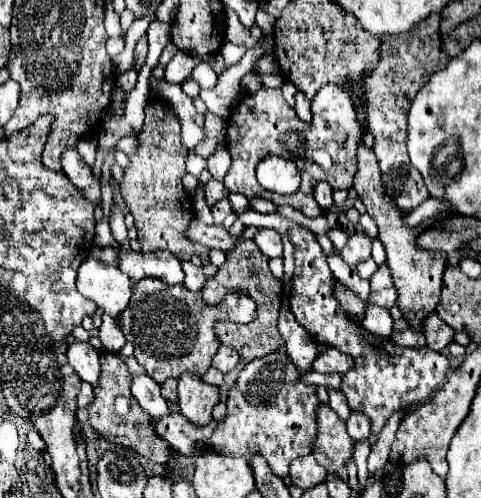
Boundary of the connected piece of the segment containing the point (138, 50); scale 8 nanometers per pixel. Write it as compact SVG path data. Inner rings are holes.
M143 36L137 46L135 46L135 62L133 62L133 68L141 68L141 64L145 62L147 58L147 36Z

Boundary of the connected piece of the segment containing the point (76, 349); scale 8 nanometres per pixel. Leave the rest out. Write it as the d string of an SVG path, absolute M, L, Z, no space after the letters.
M71 342L67 350L69 364L75 368L79 378L83 382L89 382L91 386L99 380L99 352L89 342Z

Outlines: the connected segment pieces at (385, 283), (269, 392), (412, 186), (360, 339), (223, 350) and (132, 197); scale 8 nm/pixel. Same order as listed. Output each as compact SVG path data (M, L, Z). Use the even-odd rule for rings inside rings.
M379 266L377 272L371 276L371 294L369 294L369 304L375 306L385 306L391 308L397 302L397 290L393 286L393 278L387 266Z
M279 350L243 366L235 386L228 392L225 420L197 428L181 414L171 414L153 418L153 430L159 438L167 440L175 452L185 456L205 448L215 448L223 456L251 458L261 454L267 458L271 470L285 478L289 474L289 464L295 458L311 454L317 438L317 408L321 402L315 390L317 386L305 384L291 358Z
M431 14L407 34L383 36L379 48L379 62L375 70L365 74L365 78L357 86L343 84L343 90L347 94L363 94L361 106L367 116L367 132L371 132L375 138L373 152L381 168L385 194L393 198L393 206L399 208L403 214L409 214L413 208L417 208L421 202L429 198L421 174L409 162L405 138L407 138L407 112L415 94L421 90L421 86L429 80L433 72L443 70L449 62L449 56L443 54L441 48L439 22L441 16Z
M245 210L237 214L237 218L243 224L253 226L265 226L281 232L283 236L289 234L293 246L295 246L295 274L291 282L291 296L289 296L289 308L295 314L297 322L315 338L315 342L333 346L345 354L351 354L355 358L355 368L343 374L341 392L349 400L351 410L361 410L371 418L371 432L379 434L389 416L395 410L411 408L417 404L423 404L431 398L433 390L439 388L449 370L447 356L441 352L433 352L429 348L401 348L393 344L391 338L379 338L369 334L361 324L347 318L335 296L331 294L333 274L329 270L327 258L323 254L323 248L319 246L313 232L307 228L301 228L293 224L287 218L281 218L279 214L259 214L255 210Z
M219 346L219 350L217 350L211 366L217 368L219 372L227 374L233 368L237 368L237 364L239 364L239 354L233 348L229 348L229 346Z
M151 100L147 104L145 110L145 124L143 130L139 134L139 150L135 154L131 154L131 164L125 170L125 176L121 180L121 196L127 202L133 218L135 218L135 228L139 232L139 246L141 252L157 252L159 250L169 251L179 260L191 260L193 254L197 254L203 264L209 264L209 248L201 246L201 244L193 244L185 238L185 228L189 224L189 220L193 218L193 204L191 204L191 196L187 196L187 192L181 186L181 178L185 174L185 158L187 158L187 148L181 142L181 124L179 118L175 116L175 112L163 104L161 100Z

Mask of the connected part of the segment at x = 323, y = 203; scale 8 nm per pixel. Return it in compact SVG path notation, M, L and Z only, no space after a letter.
M317 182L313 186L313 198L317 198L315 202L323 208L323 210L329 210L333 206L333 200L331 200L331 186L327 182Z

